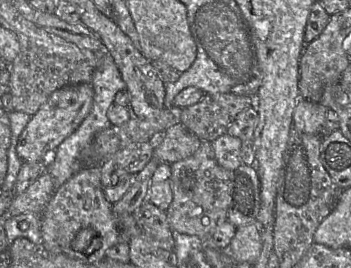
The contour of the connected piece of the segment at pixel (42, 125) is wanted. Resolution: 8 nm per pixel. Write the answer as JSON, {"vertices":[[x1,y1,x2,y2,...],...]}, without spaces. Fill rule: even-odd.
{"vertices":[[91,83,64,86,54,91,22,131,16,151,23,163,47,161,55,149,72,134,89,114,94,90]]}

